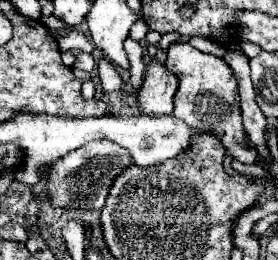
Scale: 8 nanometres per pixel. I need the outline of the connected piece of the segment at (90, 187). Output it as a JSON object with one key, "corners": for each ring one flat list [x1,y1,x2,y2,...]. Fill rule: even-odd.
{"corners":[[94,140,84,144,82,148,50,164,46,188,52,198,52,206,66,210,100,210,108,198,112,180,116,180,118,172,124,172,128,164,134,164,132,156,128,156,128,150,120,148,120,144,112,144,112,140]]}

